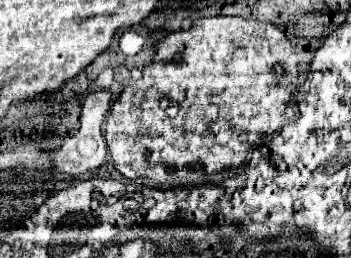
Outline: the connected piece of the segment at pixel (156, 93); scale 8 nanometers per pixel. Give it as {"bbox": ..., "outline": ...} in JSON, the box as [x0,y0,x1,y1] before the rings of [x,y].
{"bbox":[106,16,298,186],"outline":[[[210,16],[210,18],[202,18],[198,22],[192,24],[190,30],[178,30],[178,32],[170,32],[166,34],[160,42],[154,42],[154,58],[148,66],[144,66],[142,70],[142,78],[130,82],[112,102],[110,112],[108,112],[108,120],[106,120],[106,144],[112,156],[112,164],[116,170],[120,170],[122,176],[126,176],[128,180],[148,180],[154,186],[194,186],[200,184],[208,174],[216,174],[222,168],[238,168],[242,164],[248,162],[250,154],[256,146],[260,146],[260,142],[268,142],[270,136],[274,136],[276,132],[280,132],[280,128],[288,122],[292,122],[298,116],[298,108],[296,108],[296,100],[294,94],[298,90],[298,62],[294,58],[294,50],[290,40],[284,36],[284,32],[280,28],[276,28],[274,24],[268,22],[260,22],[260,20],[246,20],[240,16]]]}

